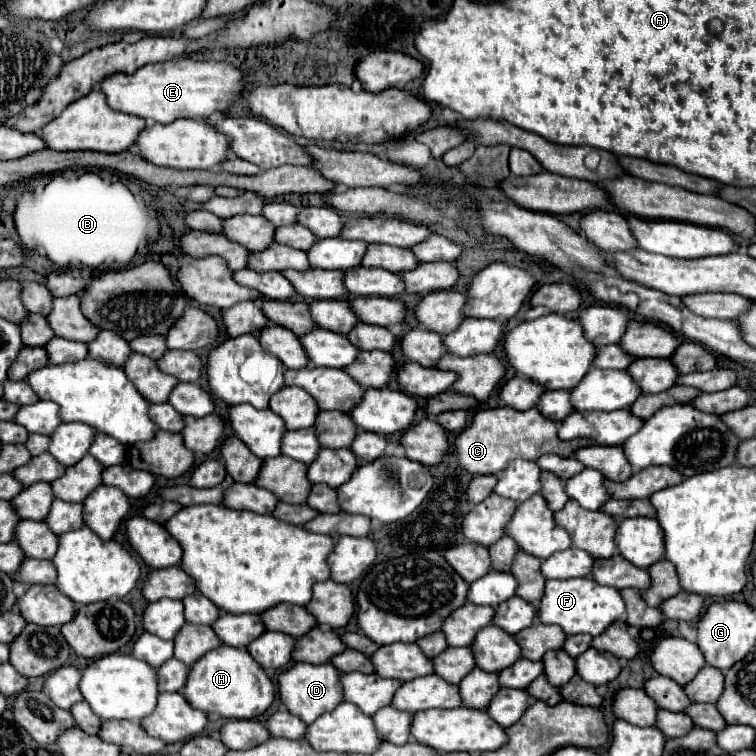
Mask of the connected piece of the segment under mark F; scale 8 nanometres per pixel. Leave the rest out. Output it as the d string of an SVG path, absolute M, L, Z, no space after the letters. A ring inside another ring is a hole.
M591 577L547 581L545 593L537 605L537 621L549 623L549 625L559 625L567 635L589 633L595 637L595 635L603 633L607 629L607 625L611 625L611 621L623 619L623 615L625 615L625 603L621 599L619 589L611 589L607 585L597 585L595 581L591 581Z

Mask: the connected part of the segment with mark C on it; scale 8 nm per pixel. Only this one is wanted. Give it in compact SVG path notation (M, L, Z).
M507 407L497 409L481 409L473 415L471 425L467 425L455 437L455 455L461 469L471 475L497 475L503 465L513 459L535 461L545 453L555 453L559 457L569 457L575 451L571 441L559 441L557 423L539 415L537 409L515 411Z

